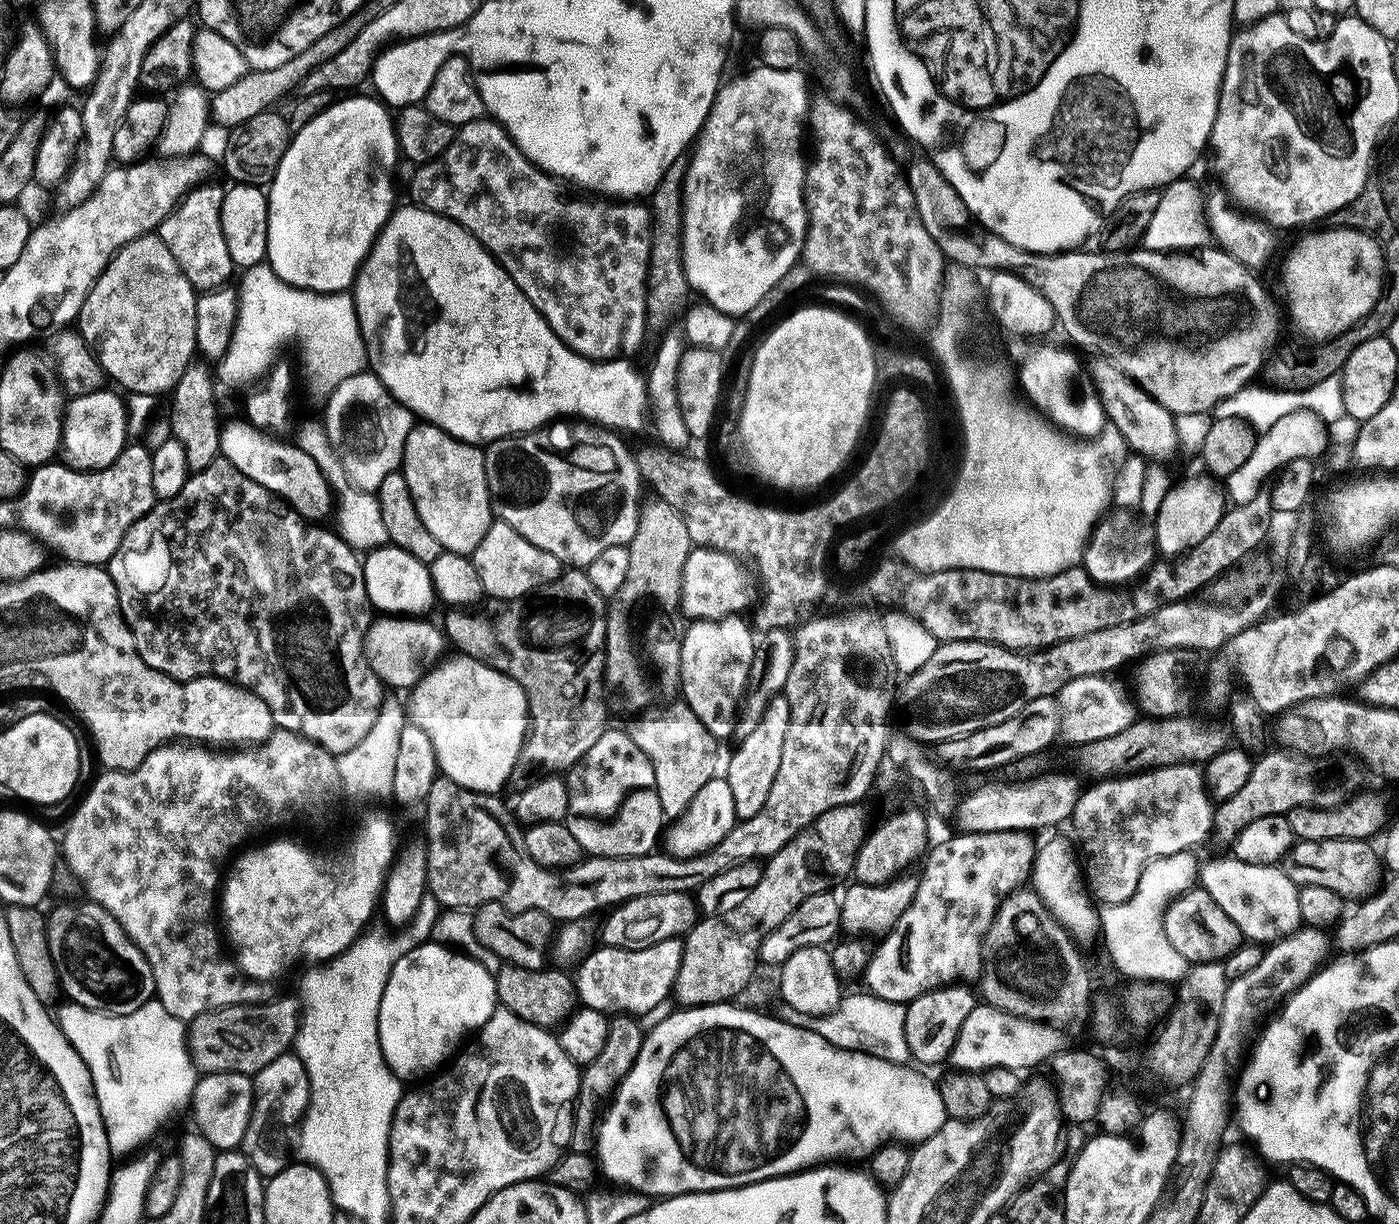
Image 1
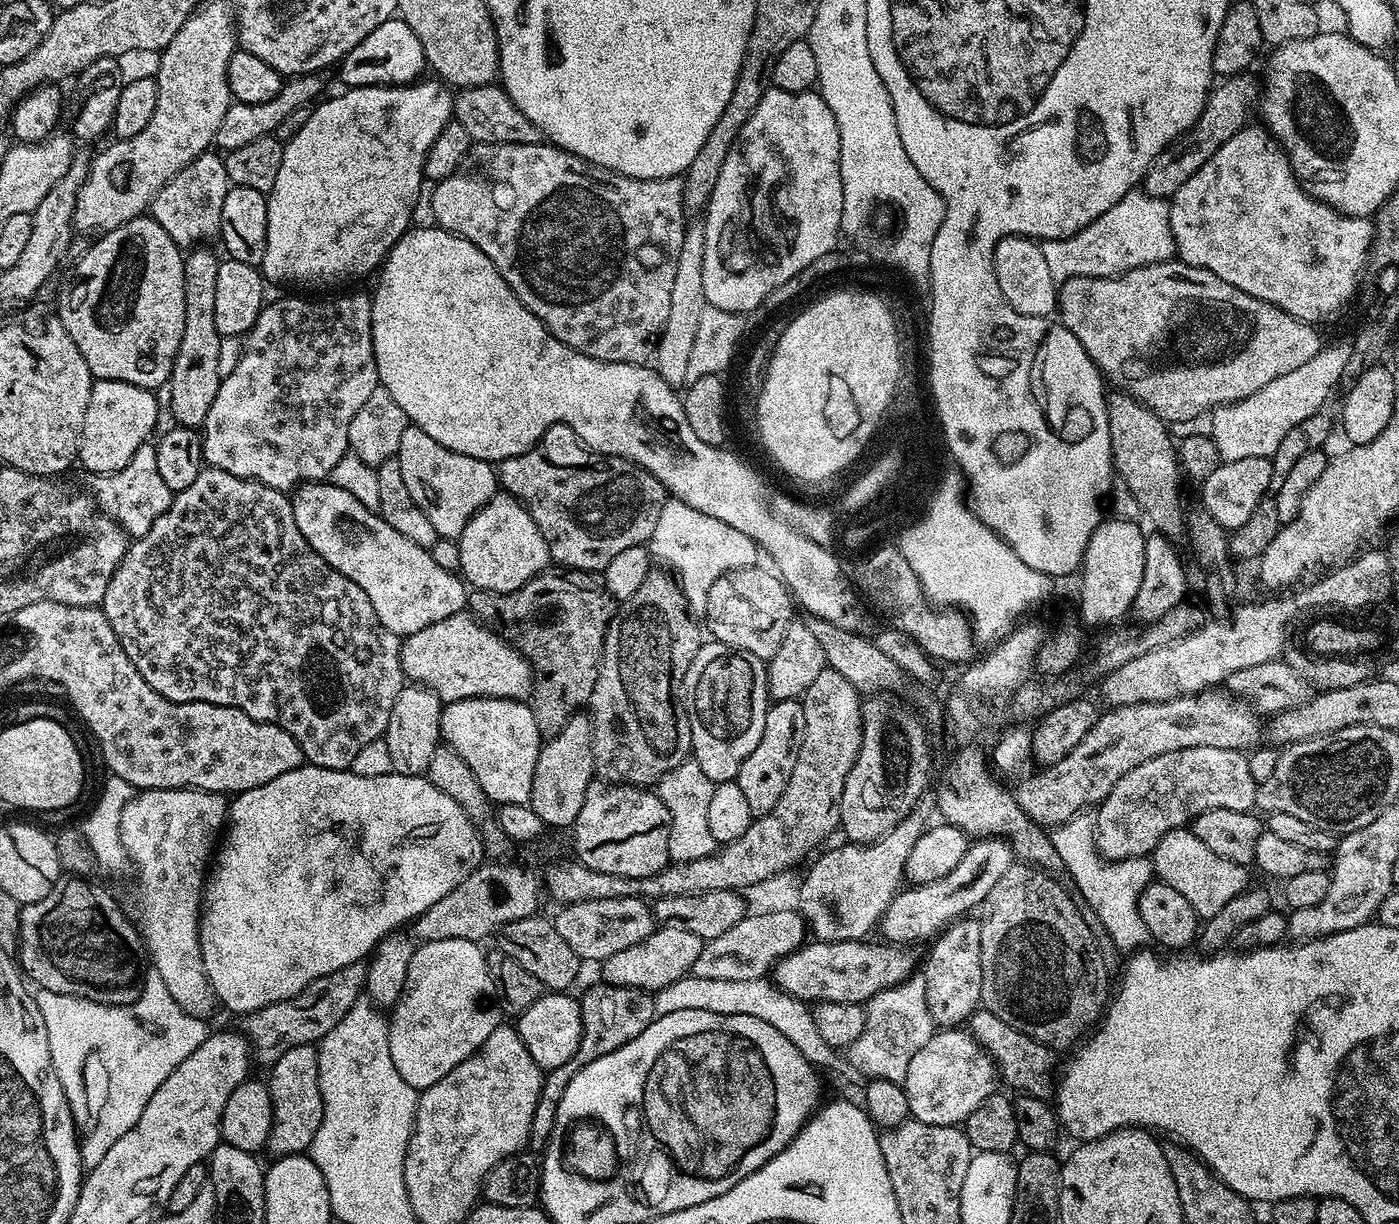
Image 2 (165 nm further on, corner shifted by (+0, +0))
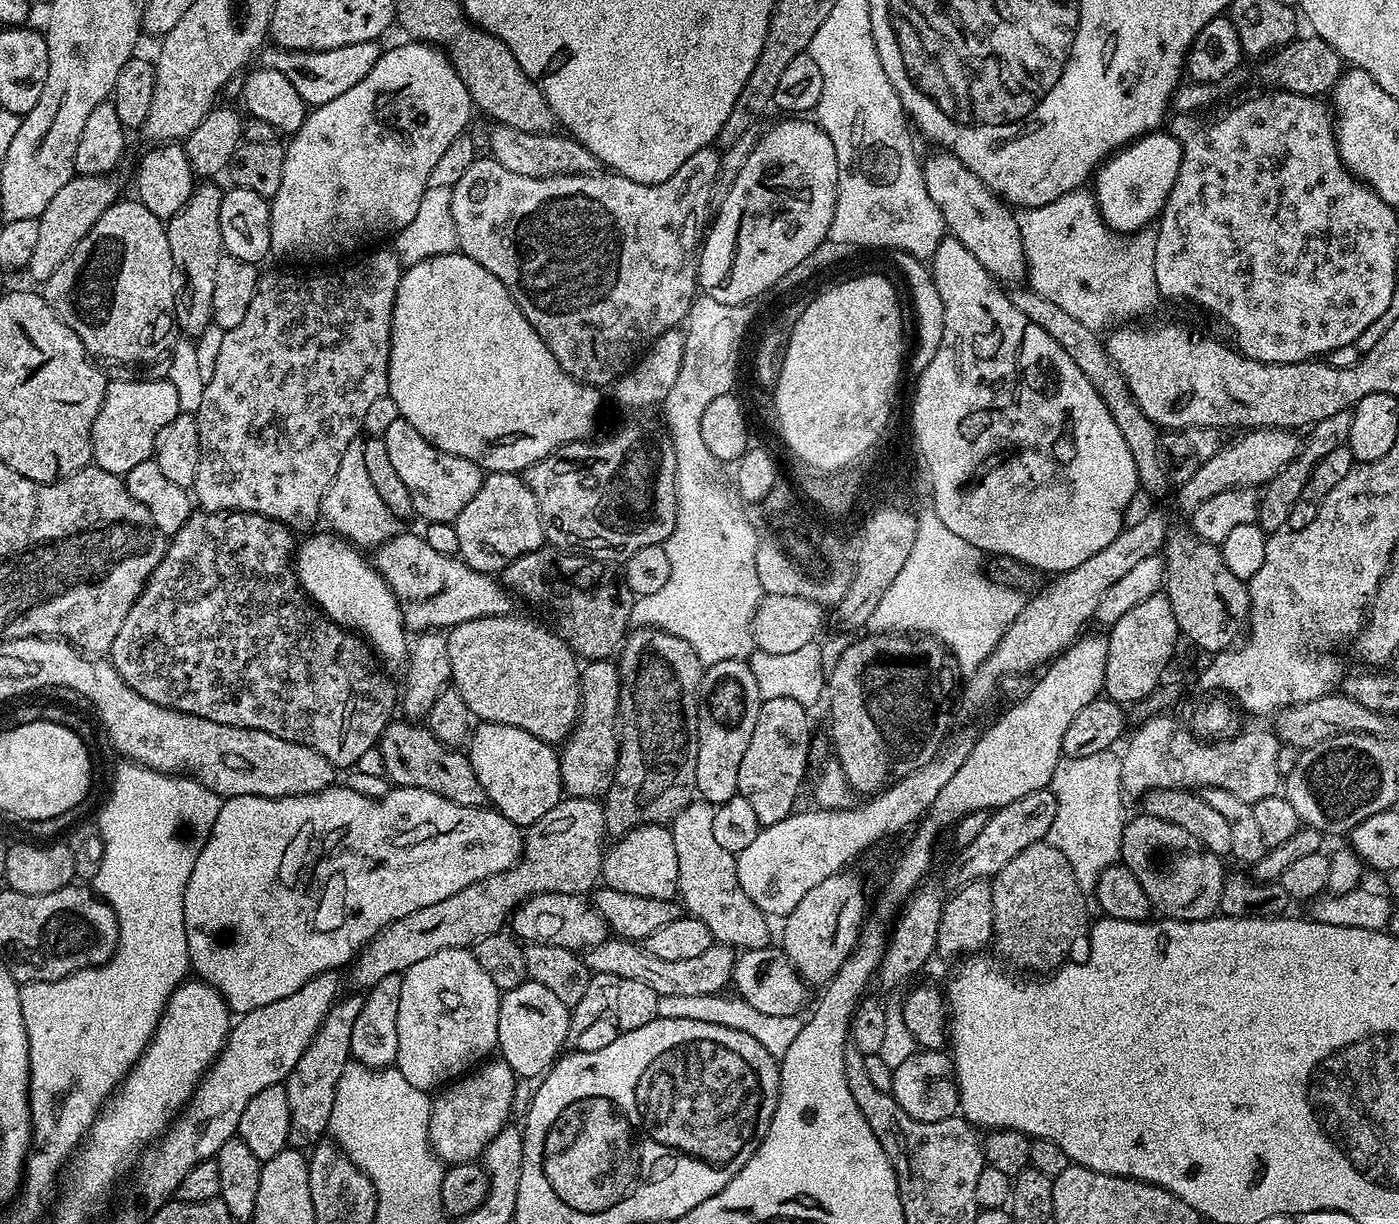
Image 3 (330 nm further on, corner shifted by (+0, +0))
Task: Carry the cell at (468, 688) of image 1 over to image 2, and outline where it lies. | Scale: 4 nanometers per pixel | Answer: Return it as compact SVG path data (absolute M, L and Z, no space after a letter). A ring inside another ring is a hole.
M489 696L447 701L440 710L440 734L443 743L462 754L462 762L474 770L489 800L497 805L528 804L542 737L525 701Z

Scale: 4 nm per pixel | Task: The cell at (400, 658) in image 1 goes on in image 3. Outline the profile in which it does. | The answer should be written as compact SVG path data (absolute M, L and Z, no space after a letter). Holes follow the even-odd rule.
M516 615L474 618L450 629L451 683L477 721L518 726L542 742L563 745L580 714L581 665L559 632Z

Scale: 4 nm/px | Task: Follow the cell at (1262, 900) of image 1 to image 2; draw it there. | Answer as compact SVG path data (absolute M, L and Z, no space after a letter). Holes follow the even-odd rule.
M1187 827L1167 832L1150 854L1150 859L1155 875L1163 883L1174 886L1174 890L1178 890L1178 894L1182 894L1182 898L1186 898L1186 902L1194 906L1197 917L1200 918L1218 914L1218 910L1222 910L1222 906L1226 906L1230 898L1234 898L1250 884L1249 869L1245 865L1235 864L1226 858L1218 858L1218 854L1214 854L1214 850L1209 850L1196 837L1195 831Z

